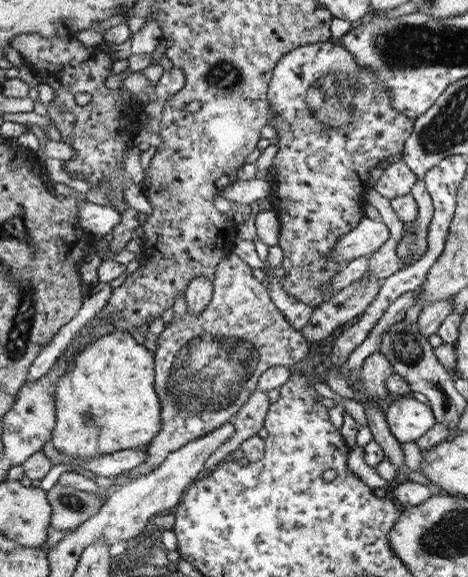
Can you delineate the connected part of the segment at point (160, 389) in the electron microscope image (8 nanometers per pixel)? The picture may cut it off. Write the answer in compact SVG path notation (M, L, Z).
M231 251L219 260L208 306L198 316L186 310L183 316L173 318L158 334L156 346L154 387L162 404L162 424L160 433L147 445L146 462L122 474L110 488L97 486L81 471L65 471L57 484L94 491L100 499L107 499L116 488L150 473L170 452L231 421L268 368L292 367L310 355L307 338L274 305L267 288L253 275L253 268Z

